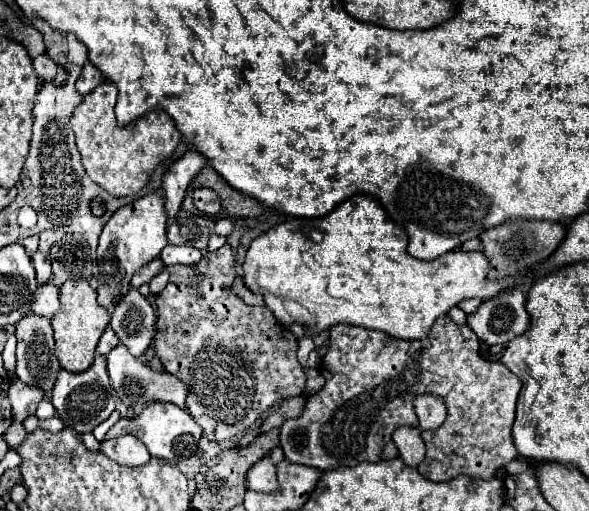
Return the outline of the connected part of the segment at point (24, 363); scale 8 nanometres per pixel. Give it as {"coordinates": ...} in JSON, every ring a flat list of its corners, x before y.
{"coordinates":[[27,314,19,324,17,324,17,378,25,386,33,388,43,388,45,396,49,398,53,392,53,384,57,380,57,372,61,370,61,364,55,356,55,340,53,340,53,330,51,330,51,320,39,318,35,314]]}

